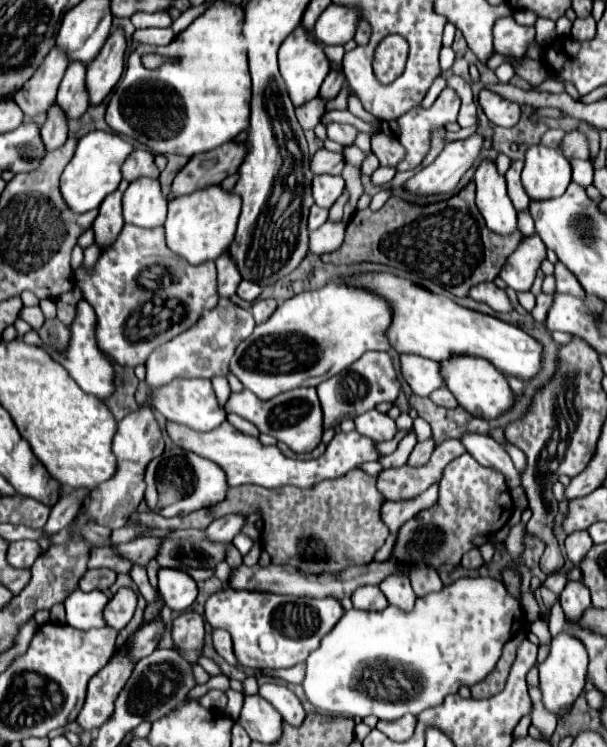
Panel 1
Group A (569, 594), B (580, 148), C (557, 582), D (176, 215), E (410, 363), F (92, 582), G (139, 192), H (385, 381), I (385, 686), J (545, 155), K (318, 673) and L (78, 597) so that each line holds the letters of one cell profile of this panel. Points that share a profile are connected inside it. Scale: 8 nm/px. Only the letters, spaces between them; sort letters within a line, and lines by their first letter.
A
B
C
D
E
F
G
H
I K
J
L

